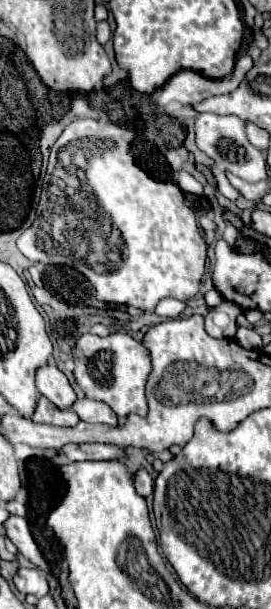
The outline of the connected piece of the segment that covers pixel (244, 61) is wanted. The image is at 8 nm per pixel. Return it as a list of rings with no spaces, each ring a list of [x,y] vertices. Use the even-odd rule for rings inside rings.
[[[246,54],[236,60],[236,66],[228,78],[212,80],[194,70],[180,70],[160,90],[156,90],[156,94],[152,94],[152,100],[158,106],[164,106],[168,102],[180,102],[186,106],[198,104],[210,96],[228,94],[228,92],[236,90],[236,86],[242,82],[244,74],[250,68],[252,68],[252,58]],[[178,92],[180,92],[180,96],[178,96]]]

